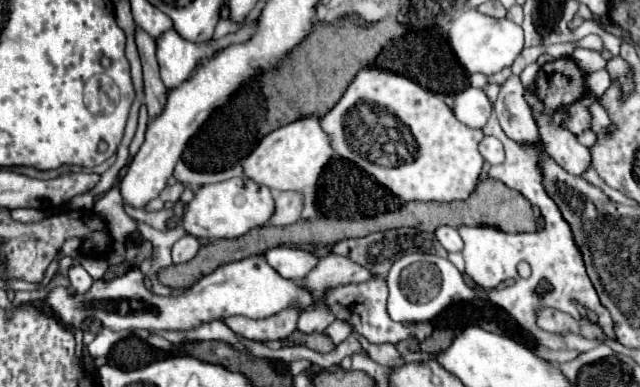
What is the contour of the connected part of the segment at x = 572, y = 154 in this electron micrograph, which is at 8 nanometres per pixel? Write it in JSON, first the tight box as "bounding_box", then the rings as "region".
{"bounding_box":[525,93,591,177],"region":[[[525,93],[525,97],[527,97],[529,105],[533,107],[533,111],[537,113],[539,133],[541,133],[541,141],[543,141],[543,147],[547,149],[547,153],[571,175],[581,177],[587,169],[591,169],[589,149],[585,145],[581,145],[569,129],[551,125],[547,115],[543,113],[541,103],[537,103],[537,99],[531,93]]]}

